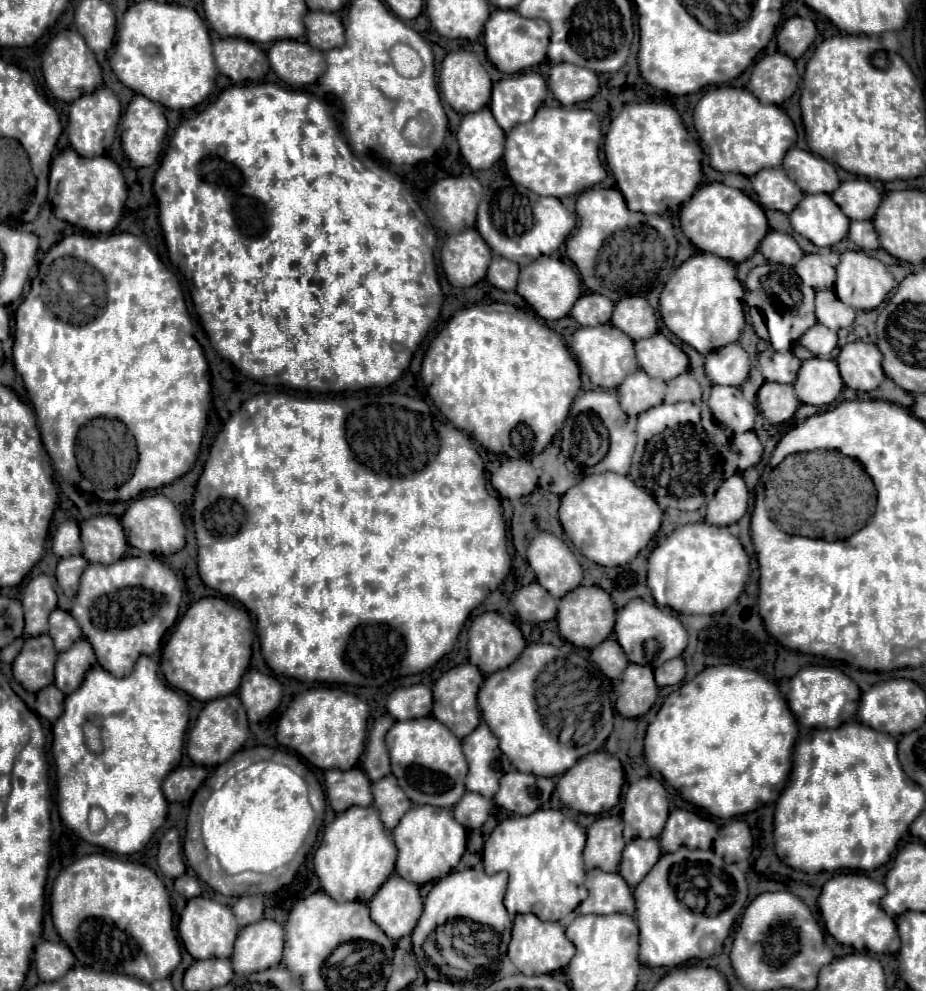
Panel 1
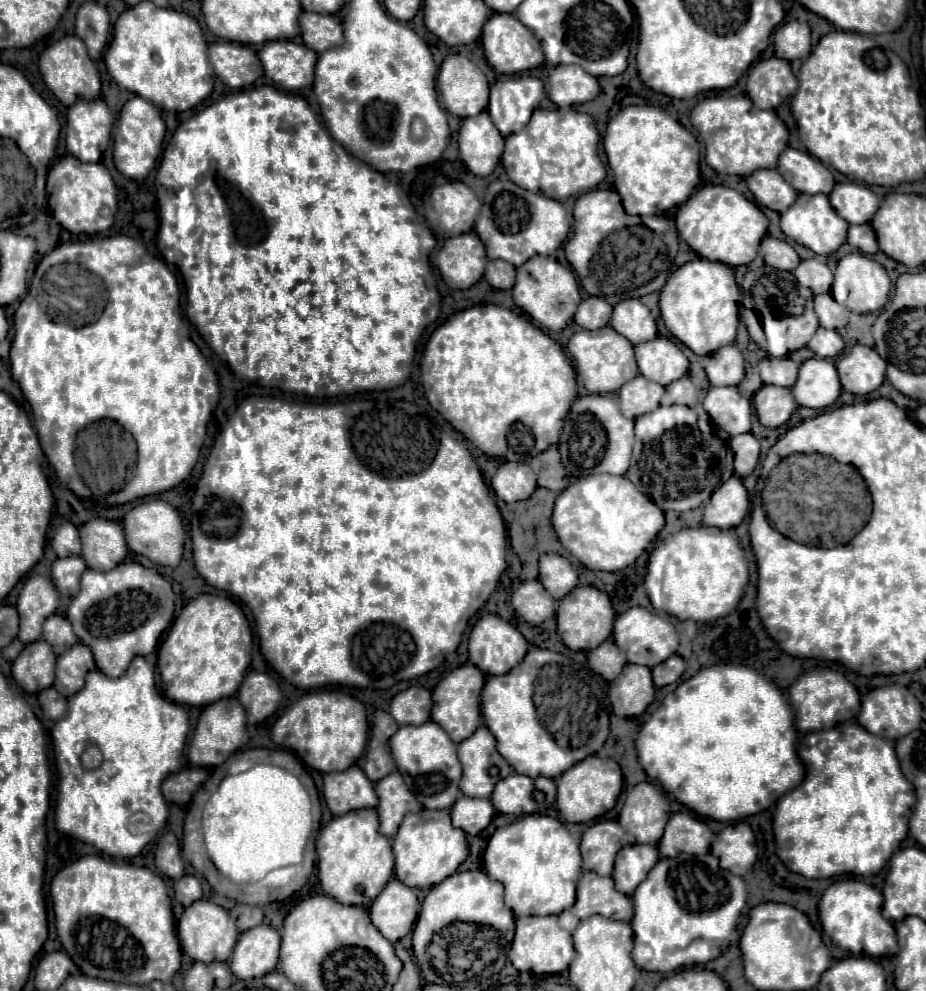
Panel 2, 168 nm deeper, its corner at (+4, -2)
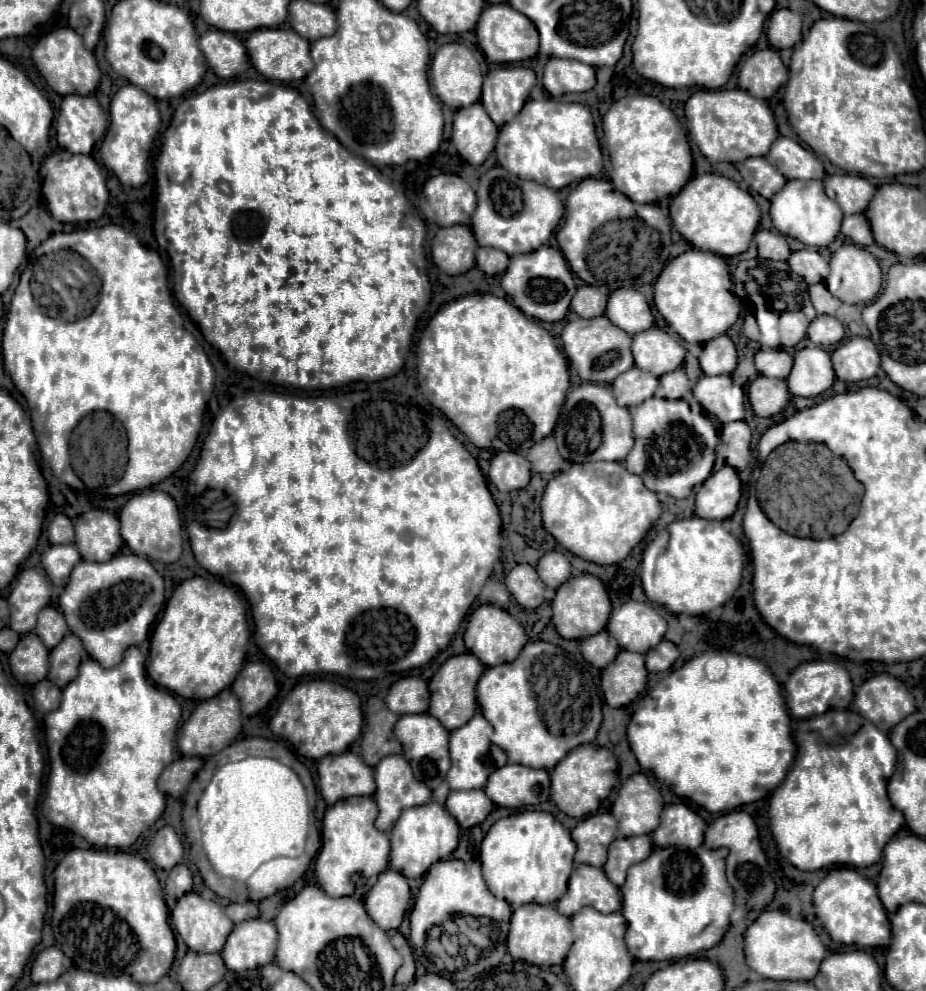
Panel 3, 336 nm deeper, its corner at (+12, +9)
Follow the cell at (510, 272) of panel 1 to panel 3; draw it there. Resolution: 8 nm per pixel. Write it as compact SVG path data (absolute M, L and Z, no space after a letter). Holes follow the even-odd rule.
M478 247L478 251L476 251L476 265L486 275L502 275L504 269L508 267L508 255L504 251L500 251L500 249Z

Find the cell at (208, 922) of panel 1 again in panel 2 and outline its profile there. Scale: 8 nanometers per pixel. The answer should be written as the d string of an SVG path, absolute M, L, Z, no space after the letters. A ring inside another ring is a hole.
M198 900L192 906L188 906L184 910L182 918L178 920L178 938L180 938L182 950L192 960L200 960L200 962L220 960L220 962L224 962L232 956L232 948L238 940L238 928L230 920L228 912L222 906L218 906L210 900Z

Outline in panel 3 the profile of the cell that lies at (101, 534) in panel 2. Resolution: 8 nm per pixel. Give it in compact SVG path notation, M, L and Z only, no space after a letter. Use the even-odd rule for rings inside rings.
M92 509L74 519L76 547L86 561L110 561L122 547L118 517L104 509Z

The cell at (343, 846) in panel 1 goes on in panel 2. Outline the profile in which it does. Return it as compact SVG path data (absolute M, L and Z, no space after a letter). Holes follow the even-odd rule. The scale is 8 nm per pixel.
M362 808L332 818L316 840L318 878L326 896L336 898L344 906L370 908L394 870L392 846L378 832L376 808Z

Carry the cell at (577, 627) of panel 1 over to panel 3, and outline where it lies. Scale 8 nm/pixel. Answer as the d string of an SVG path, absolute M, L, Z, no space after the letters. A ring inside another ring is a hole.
M578 575L568 579L560 589L556 591L556 597L552 601L552 623L560 637L564 639L584 639L592 633L600 633L606 627L610 615L610 599L606 595L604 585L594 575Z

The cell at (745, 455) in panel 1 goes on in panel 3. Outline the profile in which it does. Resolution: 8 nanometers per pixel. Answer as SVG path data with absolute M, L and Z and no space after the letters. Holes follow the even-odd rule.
M734 421L721 428L720 443L716 448L716 461L713 472L719 471L724 465L732 465L742 471L750 461L750 439L752 431L744 421Z

